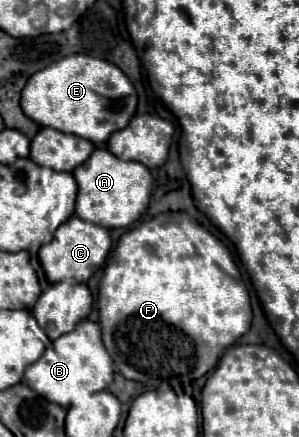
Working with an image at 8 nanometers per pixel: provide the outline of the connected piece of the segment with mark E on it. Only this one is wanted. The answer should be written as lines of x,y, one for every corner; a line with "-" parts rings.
86,54
66,56
38,74
30,76
22,90
22,110
40,126
50,126
66,134
90,138
90,142
106,142
114,130
122,130
136,112
138,96
118,66

